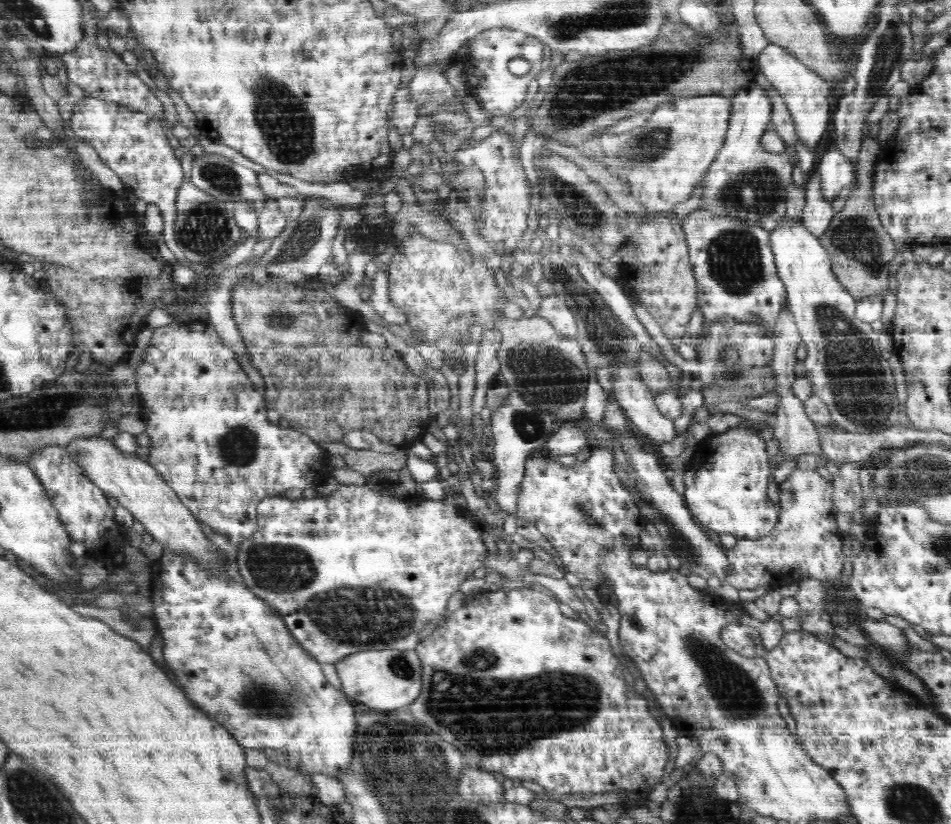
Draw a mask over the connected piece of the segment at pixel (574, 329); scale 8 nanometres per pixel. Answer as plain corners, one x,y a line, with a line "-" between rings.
554,292
542,298
538,315
545,318
561,335
570,338
577,337
578,327
572,311

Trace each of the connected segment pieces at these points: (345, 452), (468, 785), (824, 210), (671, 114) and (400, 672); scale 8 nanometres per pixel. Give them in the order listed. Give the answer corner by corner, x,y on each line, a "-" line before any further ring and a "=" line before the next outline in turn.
321,442
319,446
332,455
340,454
350,470
356,470
366,479
382,469
397,471
407,466
407,456
402,451
380,453
371,450
354,450
342,444
342,442
=
468,766
458,782
458,793
466,802
494,804
505,802
505,790
492,772
=
813,170
806,177
803,189
806,200
801,220
808,231
819,238
826,232
827,226
834,216
834,210
832,204
824,199
818,170
=
696,95
680,98
660,106
652,114
652,120
646,122
642,128
634,128
630,132
618,135
602,132
599,137
590,136
578,147
588,159
599,162
628,184
634,203
642,205
650,213
668,213
676,208
678,202
686,202
692,196
692,191
702,182
710,164
719,155
727,138
730,106
732,106
730,102
731,99
724,95
=
391,647
384,648
384,650
362,650
362,652
358,652
358,654
352,654
352,658
344,658
344,660
340,660
340,662
335,662
336,671
341,680
341,688
344,688
344,694
346,694
350,700
358,700
358,702
370,706
372,710
396,710
396,708
402,708
402,706
412,704
412,702
420,696
420,692
422,692
422,667
417,652
415,650
388,650
388,648

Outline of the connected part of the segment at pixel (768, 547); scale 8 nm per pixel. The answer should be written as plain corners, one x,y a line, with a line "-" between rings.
794,469
786,480
778,485
780,511
775,529
754,541
739,541
734,548
722,547
722,553
730,563
723,580
739,591
756,590
760,586
769,586
770,590
776,590
778,586
796,584
802,578
830,582
838,577
844,563
843,538
837,531
837,512
833,509
832,494
832,482
827,483
816,471

